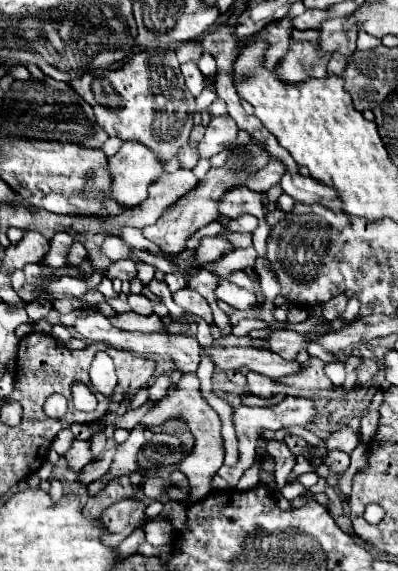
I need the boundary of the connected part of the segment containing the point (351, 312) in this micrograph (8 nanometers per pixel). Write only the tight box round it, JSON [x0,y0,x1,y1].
[338,296,359,321]

